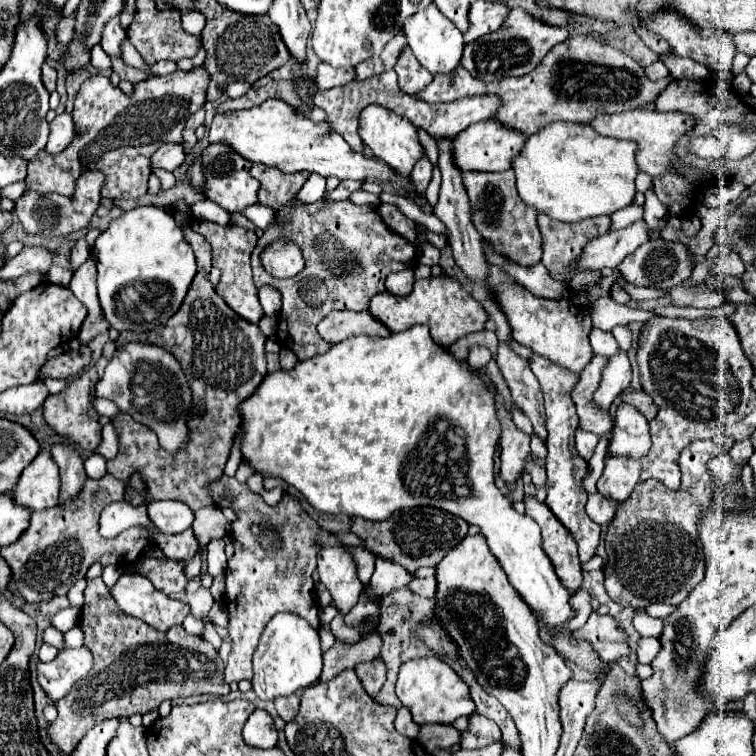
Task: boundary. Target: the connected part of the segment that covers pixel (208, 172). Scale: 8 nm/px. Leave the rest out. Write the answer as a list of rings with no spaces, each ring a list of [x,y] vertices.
[[[218,142],[218,144],[208,144],[202,152],[202,174],[206,178],[204,182],[204,194],[208,200],[216,202],[224,210],[232,212],[244,212],[246,206],[252,206],[258,202],[258,180],[250,176],[250,162],[242,158],[238,152],[234,152],[228,144]]]

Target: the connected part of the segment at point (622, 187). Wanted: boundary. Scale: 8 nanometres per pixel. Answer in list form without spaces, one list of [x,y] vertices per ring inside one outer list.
[[[554,122],[528,136],[522,154],[514,158],[516,186],[522,200],[560,222],[614,214],[634,202],[638,146],[598,134],[590,124]]]

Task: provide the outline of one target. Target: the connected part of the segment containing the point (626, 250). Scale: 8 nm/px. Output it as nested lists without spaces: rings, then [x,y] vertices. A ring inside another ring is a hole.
[[[638,220],[620,230],[610,230],[588,244],[578,266],[594,270],[616,268],[630,252],[634,252],[646,240],[650,240],[650,228],[644,220]]]

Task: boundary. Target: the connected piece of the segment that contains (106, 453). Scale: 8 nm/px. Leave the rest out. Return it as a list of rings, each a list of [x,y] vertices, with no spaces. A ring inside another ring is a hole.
[[[112,424],[104,426],[102,442],[100,442],[100,446],[94,452],[102,454],[106,460],[112,460],[116,456],[116,452],[118,452],[118,434],[116,434],[116,430],[114,430]]]

